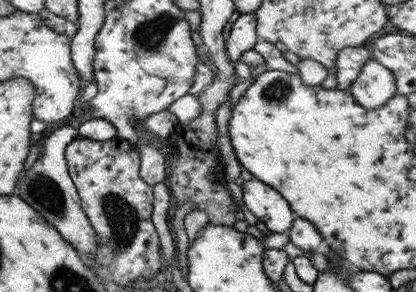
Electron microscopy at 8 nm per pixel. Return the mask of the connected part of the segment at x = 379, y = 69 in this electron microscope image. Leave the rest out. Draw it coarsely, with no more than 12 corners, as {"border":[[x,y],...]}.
{"border":[[371,59],[348,91],[377,109],[398,94],[395,74]]}

